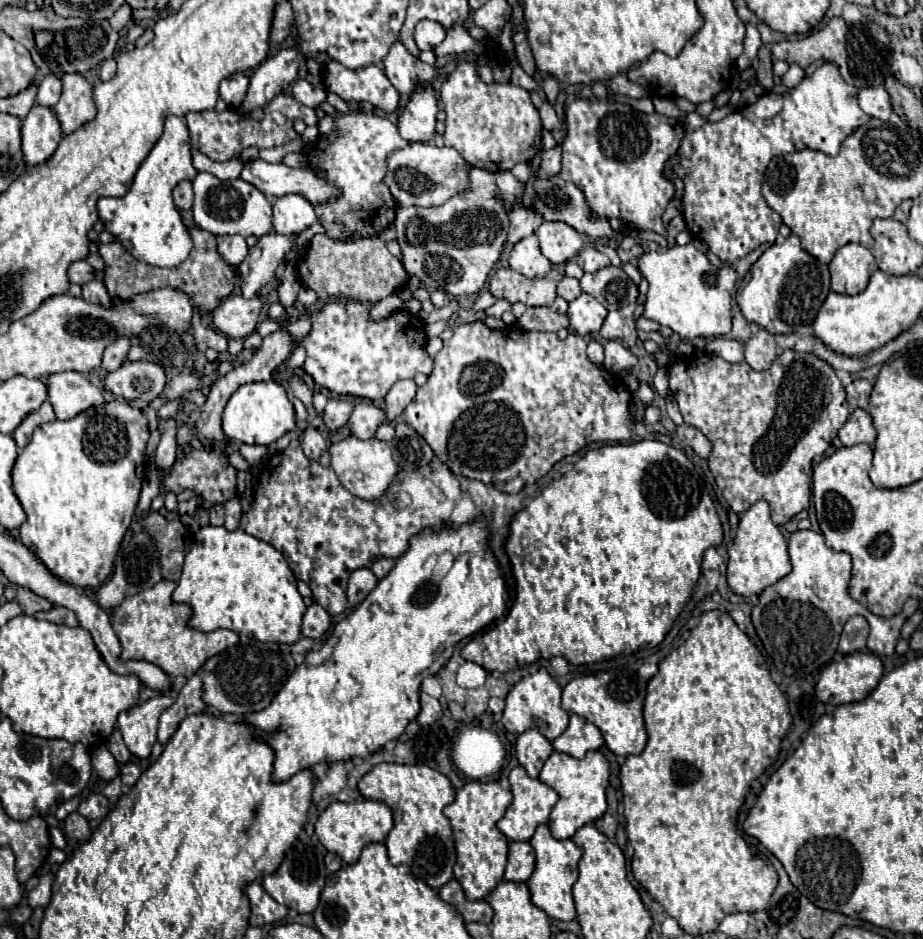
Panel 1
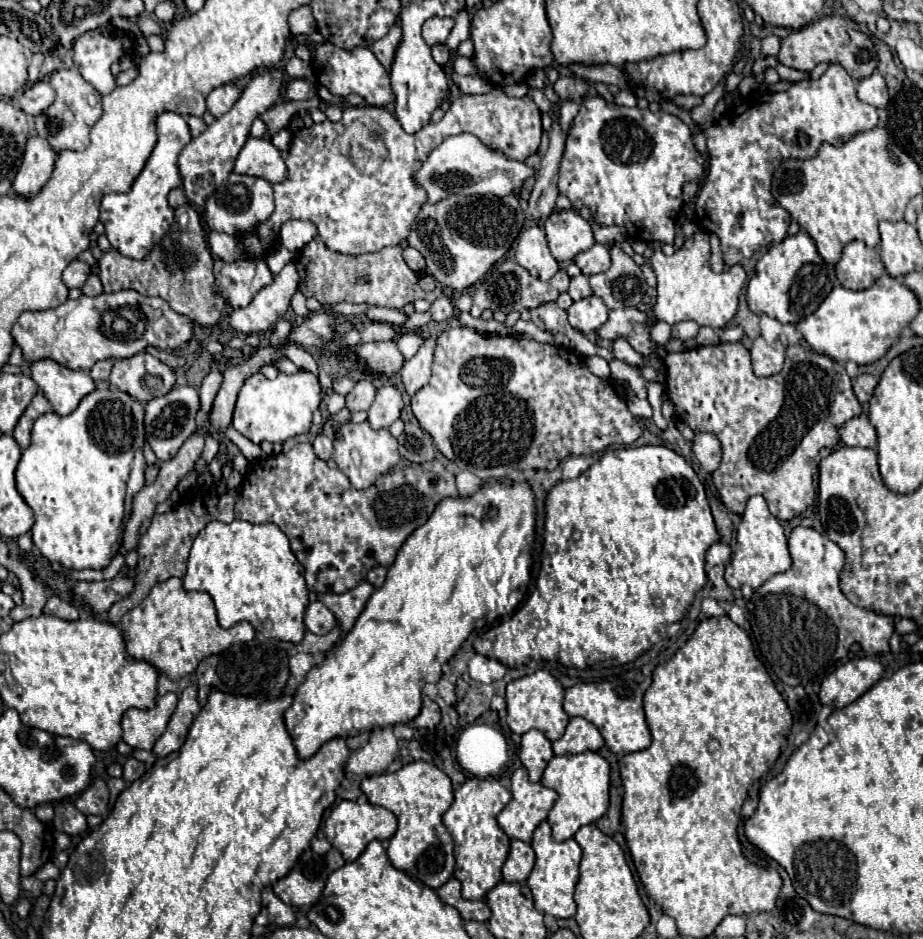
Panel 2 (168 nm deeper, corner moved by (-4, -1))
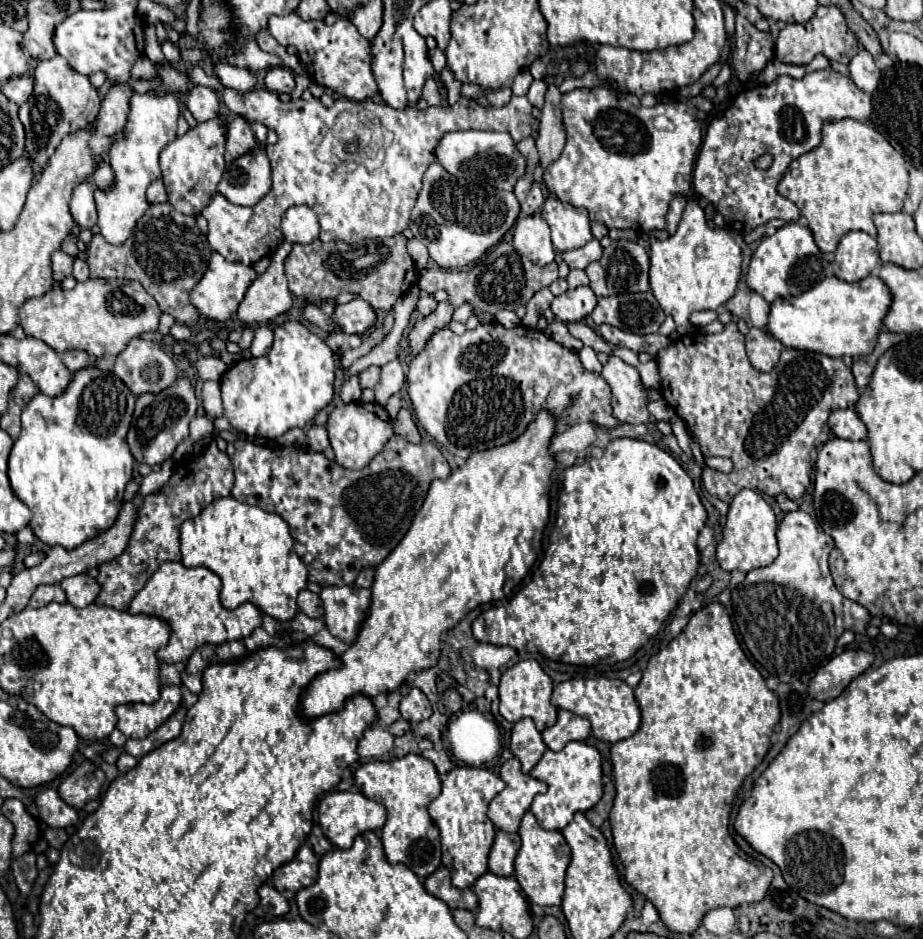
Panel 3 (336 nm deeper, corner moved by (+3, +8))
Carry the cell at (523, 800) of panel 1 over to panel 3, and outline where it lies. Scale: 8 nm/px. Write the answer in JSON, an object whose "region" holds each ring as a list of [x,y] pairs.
{"region":[[[517,758],[503,762],[499,776],[507,788],[491,800],[487,816],[497,830],[517,832],[523,814],[531,808],[533,798],[547,790],[547,784],[529,774],[523,774],[521,762]]]}

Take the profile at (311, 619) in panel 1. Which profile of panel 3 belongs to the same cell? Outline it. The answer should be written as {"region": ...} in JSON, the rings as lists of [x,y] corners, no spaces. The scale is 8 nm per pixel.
{"region":[[[303,590],[297,598],[297,604],[299,604],[299,610],[305,612],[309,618],[321,618],[323,616],[323,604],[321,604],[321,598],[319,594],[315,592],[309,592],[309,590]]]}

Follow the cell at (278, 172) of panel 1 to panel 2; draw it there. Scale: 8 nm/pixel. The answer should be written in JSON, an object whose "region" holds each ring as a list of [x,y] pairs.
{"region":[[[250,137],[242,147],[234,171],[252,177],[264,177],[270,183],[286,179],[286,165],[280,157],[280,151],[268,139],[256,137]]]}

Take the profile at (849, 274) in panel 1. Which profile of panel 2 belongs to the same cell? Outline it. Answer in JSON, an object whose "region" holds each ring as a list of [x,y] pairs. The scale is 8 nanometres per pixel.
{"region":[[[850,241],[836,265],[836,277],[842,287],[852,291],[862,291],[874,285],[874,281],[884,275],[884,263],[880,251],[868,247],[864,241]]]}

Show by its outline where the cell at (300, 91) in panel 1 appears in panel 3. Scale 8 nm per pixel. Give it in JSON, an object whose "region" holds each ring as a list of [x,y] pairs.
{"region":[[[269,68],[267,76],[265,76],[265,86],[271,92],[277,94],[291,94],[291,90],[295,88],[295,78],[293,72],[287,68]]]}

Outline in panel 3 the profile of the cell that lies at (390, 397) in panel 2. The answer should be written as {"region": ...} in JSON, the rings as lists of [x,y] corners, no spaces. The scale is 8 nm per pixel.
{"region":[[[391,360],[389,364],[385,364],[381,368],[381,378],[379,378],[377,386],[373,388],[375,390],[375,402],[379,406],[385,406],[387,400],[401,390],[403,382],[405,382],[405,374],[403,374],[399,360]]]}

